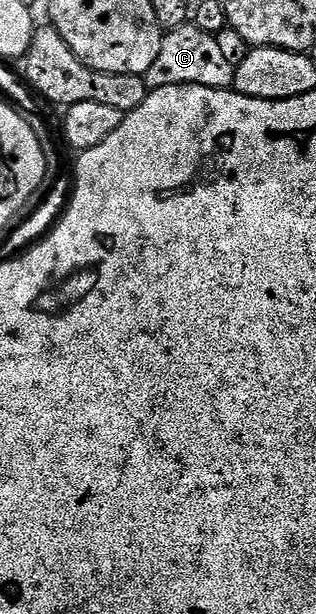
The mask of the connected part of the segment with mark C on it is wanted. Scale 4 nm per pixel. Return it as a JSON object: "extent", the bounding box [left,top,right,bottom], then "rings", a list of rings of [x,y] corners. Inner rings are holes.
{"extent":[145,25,236,91],"rings":[[[184,25],[164,34],[161,53],[157,53],[157,61],[149,65],[145,78],[152,91],[165,85],[205,85],[227,89],[234,84],[235,68],[236,64],[225,61],[225,53],[221,53],[216,36],[205,33],[200,27]]]}

